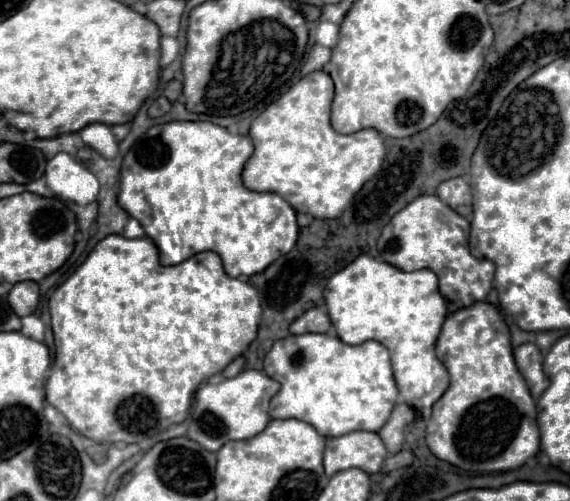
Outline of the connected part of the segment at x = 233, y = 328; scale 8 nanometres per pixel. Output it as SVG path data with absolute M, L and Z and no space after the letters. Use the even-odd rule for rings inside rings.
M111 234L93 248L87 260L53 292L53 296L49 298L49 312L51 312L51 328L55 334L55 360L45 386L47 402L55 406L67 418L71 428L77 430L79 434L95 442L125 442L125 444L141 442L143 438L157 436L159 432L167 430L171 424L183 422L189 414L193 392L199 388L199 384L211 378L213 374L219 374L225 366L229 366L235 358L239 358L247 350L247 346L257 336L257 326L261 320L261 304L259 304L257 290L247 282L229 278L221 266L221 258L215 252L195 254L177 266L161 266L157 264L157 248L149 238L129 240L121 234Z

